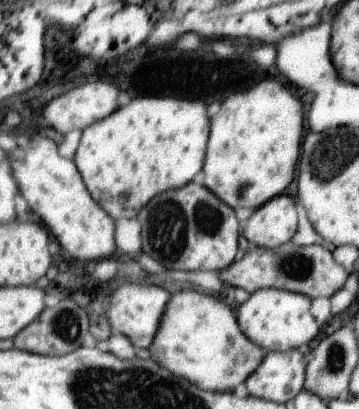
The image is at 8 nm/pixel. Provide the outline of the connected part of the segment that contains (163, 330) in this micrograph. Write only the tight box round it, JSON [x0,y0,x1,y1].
[149,290,262,392]

